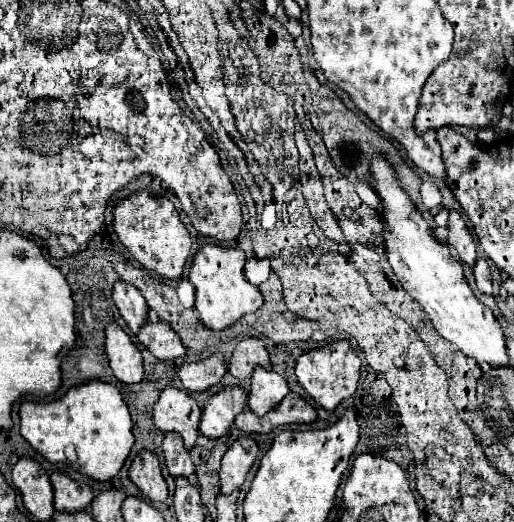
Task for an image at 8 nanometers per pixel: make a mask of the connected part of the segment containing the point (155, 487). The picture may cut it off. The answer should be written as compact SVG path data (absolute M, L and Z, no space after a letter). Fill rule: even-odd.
M140 451L130 465L130 481L150 501L164 501L168 495L166 481L160 471L158 457L152 451Z

